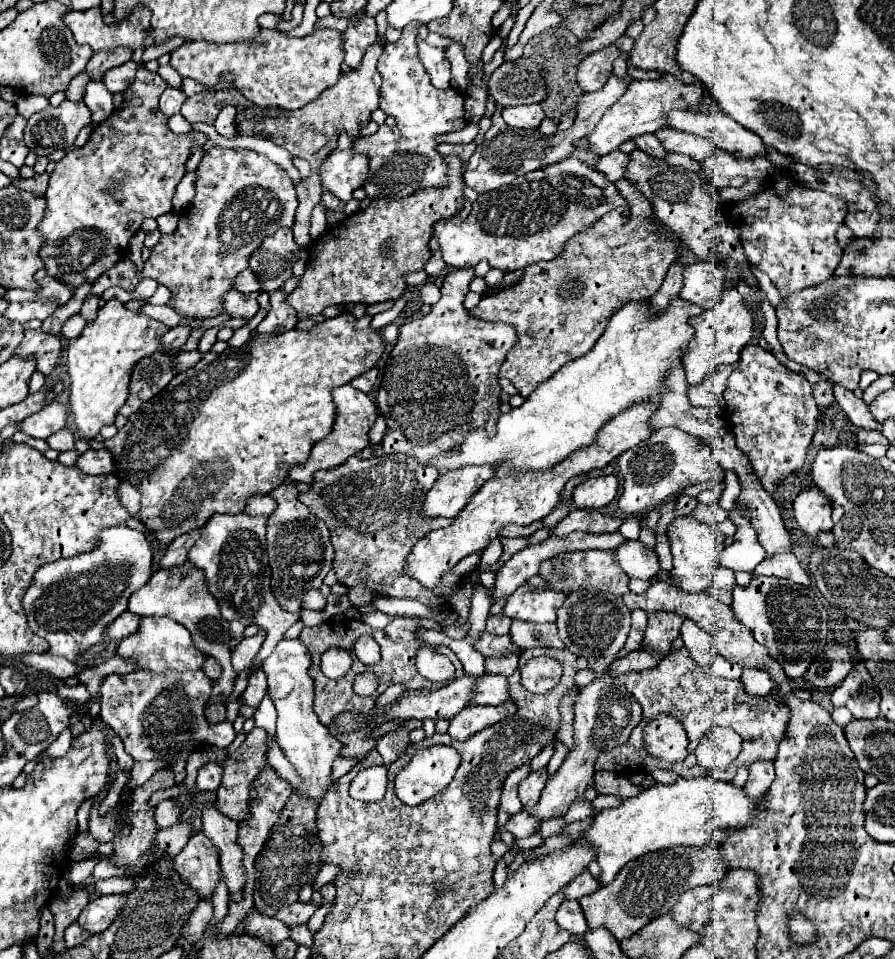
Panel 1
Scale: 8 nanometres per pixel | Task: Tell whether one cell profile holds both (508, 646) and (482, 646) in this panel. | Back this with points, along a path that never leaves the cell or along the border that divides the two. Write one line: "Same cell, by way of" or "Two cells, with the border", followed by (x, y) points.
Same cell, by way of (492, 651)

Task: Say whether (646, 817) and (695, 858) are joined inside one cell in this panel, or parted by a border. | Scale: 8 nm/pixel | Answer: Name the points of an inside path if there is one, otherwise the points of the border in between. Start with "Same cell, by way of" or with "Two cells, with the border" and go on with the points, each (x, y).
Two cells, with the border (622, 868), (629, 861), (633, 861), (633, 859), (642, 857), (650, 852), (680, 847), (701, 848), (706, 846), (708, 842), (716, 841)

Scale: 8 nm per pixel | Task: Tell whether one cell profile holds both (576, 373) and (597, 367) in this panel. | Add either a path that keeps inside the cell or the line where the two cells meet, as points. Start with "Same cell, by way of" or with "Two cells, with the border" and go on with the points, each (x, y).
Same cell, by way of (587, 367)

